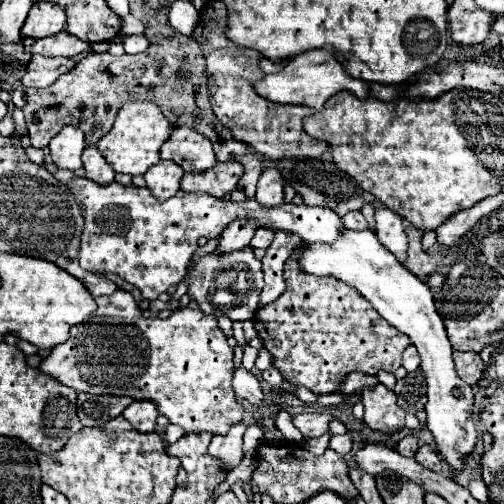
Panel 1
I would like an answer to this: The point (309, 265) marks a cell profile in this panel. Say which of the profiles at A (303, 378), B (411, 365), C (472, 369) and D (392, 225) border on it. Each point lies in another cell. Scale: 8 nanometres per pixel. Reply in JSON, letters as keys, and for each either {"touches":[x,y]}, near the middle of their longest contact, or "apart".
{"A":{"touches":[356,291]},"B":{"touches":[418,354]},"C":{"touches":[458,374]},"D":{"touches":[387,249]}}

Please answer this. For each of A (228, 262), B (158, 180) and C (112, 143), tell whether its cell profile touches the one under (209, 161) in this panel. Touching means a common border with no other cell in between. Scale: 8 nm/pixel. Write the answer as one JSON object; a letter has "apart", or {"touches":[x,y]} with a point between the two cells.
{"A":"apart","B":{"touches":[174,163]},"C":{"touches":[163,143]}}

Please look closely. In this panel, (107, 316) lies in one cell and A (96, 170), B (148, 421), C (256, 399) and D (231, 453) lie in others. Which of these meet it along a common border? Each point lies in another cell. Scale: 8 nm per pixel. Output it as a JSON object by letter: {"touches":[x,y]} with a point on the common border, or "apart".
{"A":"apart","B":{"touches":[149,402]},"C":{"touches":[231,383]},"D":{"touches":[227,429]}}

